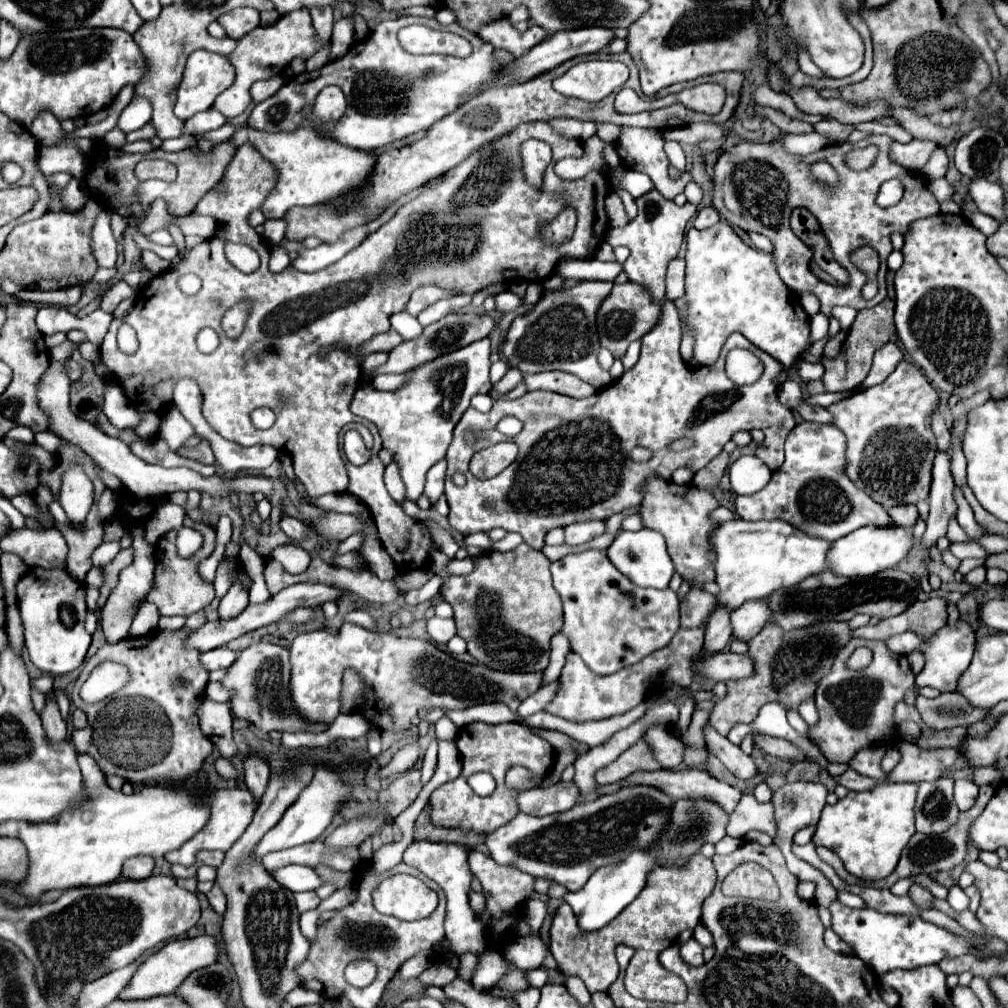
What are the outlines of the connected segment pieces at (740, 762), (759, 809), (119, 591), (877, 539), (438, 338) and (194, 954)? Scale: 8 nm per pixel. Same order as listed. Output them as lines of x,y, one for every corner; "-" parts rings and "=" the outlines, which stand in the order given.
710,722
704,724
702,736
704,736
708,752
714,754
736,778
746,780
746,778
756,776
754,758
750,758
748,754
744,754
742,748
736,746
736,744
732,744
726,736
718,734
718,730
=
742,796
734,812
728,816
726,832
732,838
742,838
750,830
762,830
772,836
776,822
772,820
772,804
760,804
752,796
=
133,525
129,528
132,535
132,547
134,548
134,560
128,568
124,568
120,572
118,584
116,588
110,592
110,598
106,600
106,604
100,608
100,626
104,630
106,642
108,644
118,644
120,640
128,638
130,634
130,624
140,608
140,602
146,600
148,592
154,588
154,564
156,564
156,556
154,556
154,546
146,542
144,538
144,526
=
864,526
864,528
850,532
848,536
838,538
836,542
832,542
828,556
826,556
828,570
834,576
846,576
846,578
872,576
872,574
882,572
886,568
894,568
908,554
912,544
914,544
914,538
912,538
910,530
906,530
906,528
900,528
900,526
892,526
892,528
=
448,314
442,320
430,324
424,328
424,332
414,338
414,340
404,340
402,344
398,344
392,352
386,364
376,368
376,374
400,374
400,372
412,372
412,368
418,368
430,360
436,360
438,356
450,354
458,348
464,348
476,340
482,340
490,334
490,330
496,326
494,318
490,316
480,316
480,314
=
210,936
172,940
158,952
150,954
138,966
132,980
128,982
124,992
120,992
118,998
120,1000
146,1000
146,998
154,998
154,996
168,996
180,986
180,982
184,980
184,976
188,976
188,972
194,972
196,968
204,968
208,964
214,964
216,956
218,956
218,944

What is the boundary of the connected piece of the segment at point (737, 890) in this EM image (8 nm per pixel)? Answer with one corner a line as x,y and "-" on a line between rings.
754,862
742,864
736,870
732,870
722,882
722,892
726,896
762,898
768,902
776,902
780,898
780,892
772,874

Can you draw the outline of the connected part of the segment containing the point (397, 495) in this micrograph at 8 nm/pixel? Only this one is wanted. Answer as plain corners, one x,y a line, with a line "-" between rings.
390,462
390,464
386,466
384,482
386,482
386,488
388,488
390,496
392,496
396,502
404,502
404,500
406,500
406,488
404,488
404,482
402,482
402,478
400,478
400,472
398,472
396,462

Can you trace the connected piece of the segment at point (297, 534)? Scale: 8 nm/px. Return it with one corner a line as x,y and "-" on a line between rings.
284,516
280,520
280,528
292,540
304,540
304,538
308,538
308,526
304,526
304,522
300,522
300,520
292,518
292,516

